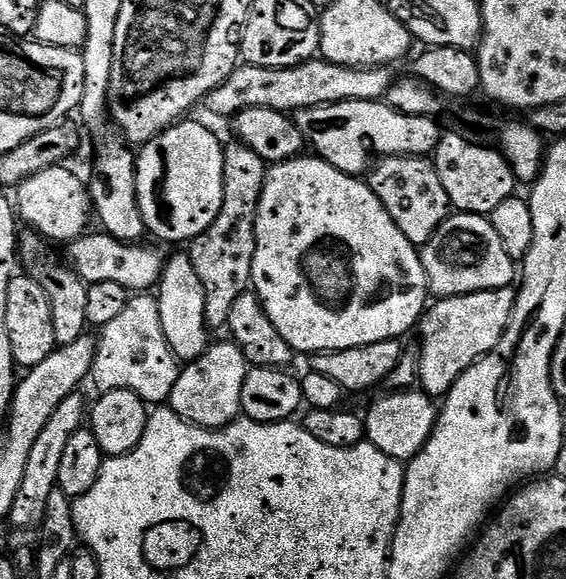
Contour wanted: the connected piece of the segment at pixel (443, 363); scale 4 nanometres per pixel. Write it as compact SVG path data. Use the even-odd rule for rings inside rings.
M505 286L499 290L444 298L435 301L423 313L420 319L422 355L418 381L425 393L435 400L449 394L458 377L473 362L492 352L496 344L500 344L514 311L515 297L515 291L510 286Z

